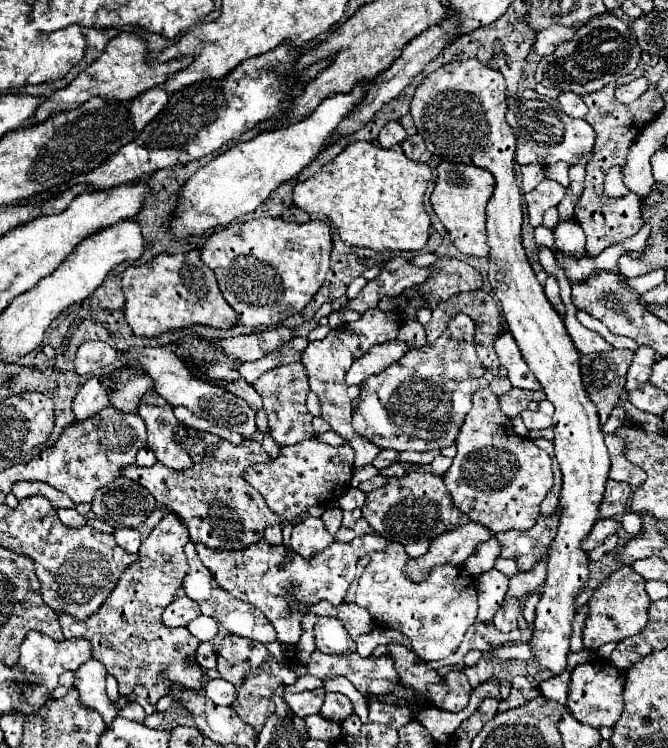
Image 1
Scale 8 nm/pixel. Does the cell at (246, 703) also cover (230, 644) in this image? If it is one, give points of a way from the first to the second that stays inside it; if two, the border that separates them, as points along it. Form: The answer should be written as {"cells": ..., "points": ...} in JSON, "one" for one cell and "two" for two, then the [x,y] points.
{"cells":"two","points":[[236,689],[242,688],[247,676],[250,676],[252,671],[267,663],[270,655]]}

